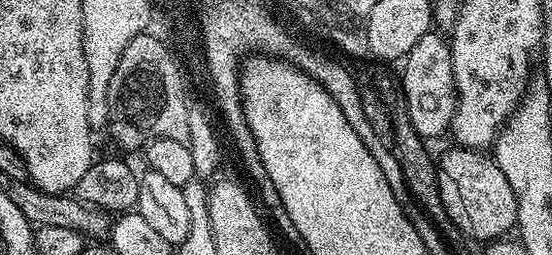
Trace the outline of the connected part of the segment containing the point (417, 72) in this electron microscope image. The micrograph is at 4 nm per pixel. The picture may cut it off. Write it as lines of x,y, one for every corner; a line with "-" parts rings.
429,33
425,37
421,37
421,41
417,41
417,45
413,45
413,49
405,56
401,63
401,66
403,66
401,82
407,108
409,109
409,121
413,121
413,129
417,129
417,133
424,141
439,139
443,134
446,136
451,130
451,122
455,116
455,82
453,81
451,44
444,36
442,39
441,36
435,34
439,33

